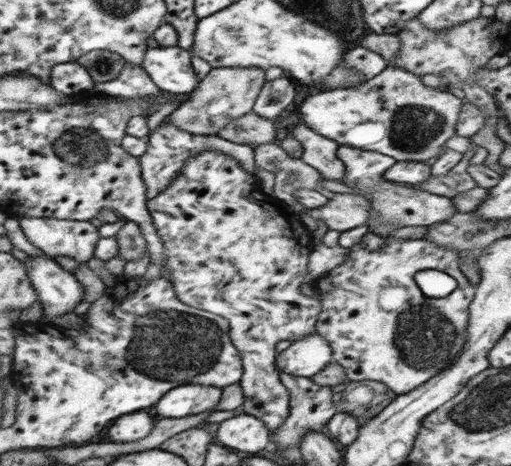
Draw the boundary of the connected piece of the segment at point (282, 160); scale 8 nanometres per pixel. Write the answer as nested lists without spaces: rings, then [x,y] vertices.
[[[267,143],[254,148],[256,166],[275,174],[273,191],[275,198],[289,205],[297,213],[303,213],[303,206],[295,198],[296,189],[317,190],[328,197],[335,197],[336,193],[326,191],[320,184],[323,178],[319,171],[311,165],[305,164],[301,159],[289,157],[285,150],[277,143]]]

